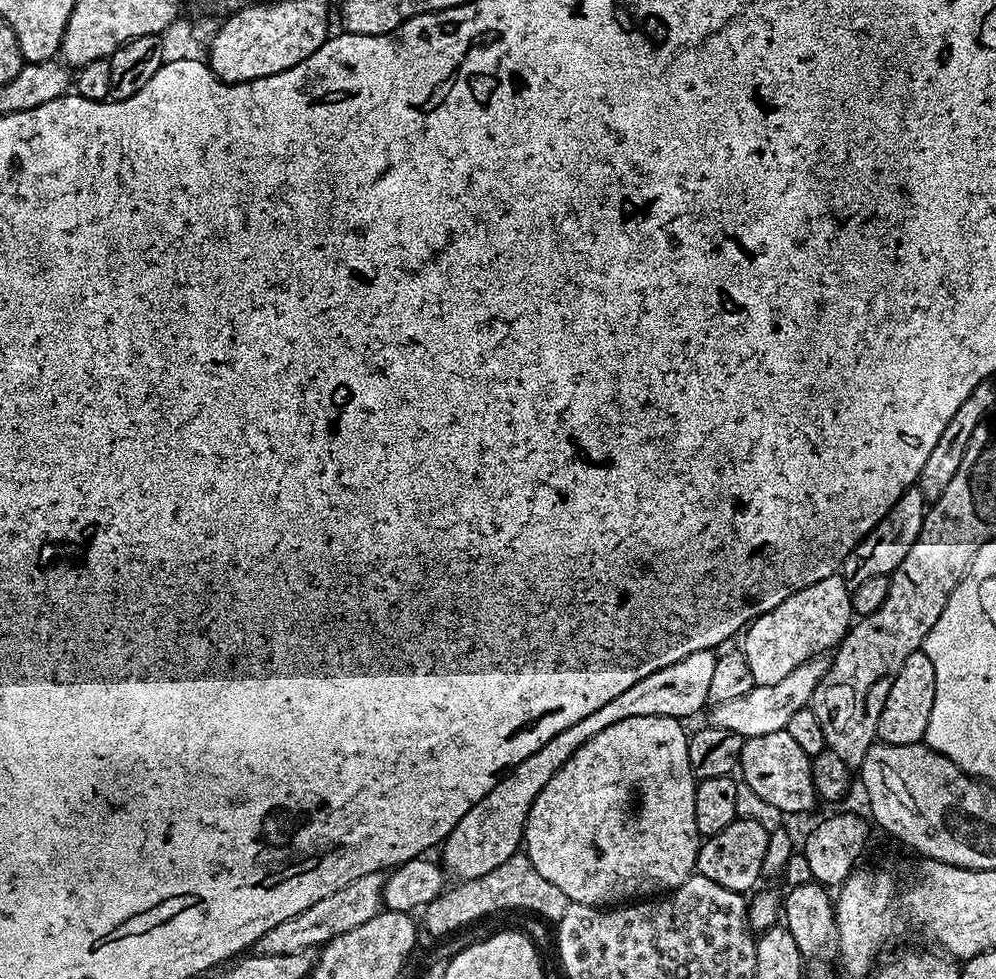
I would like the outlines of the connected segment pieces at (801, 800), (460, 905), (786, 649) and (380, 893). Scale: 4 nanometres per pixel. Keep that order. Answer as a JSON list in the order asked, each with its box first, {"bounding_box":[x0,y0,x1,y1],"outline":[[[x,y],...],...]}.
[{"bounding_box":[738,730,818,812],"outline":[[[787,730],[747,737],[742,746],[738,776],[747,791],[749,788],[762,803],[780,812],[804,812],[818,800],[812,781],[811,759],[806,750],[790,738]]]},{"bounding_box":[422,854,569,936],"outline":[[[517,854],[511,856],[506,862],[502,862],[502,866],[494,866],[494,870],[490,870],[490,874],[473,876],[471,880],[456,882],[453,888],[452,885],[445,887],[440,896],[434,898],[434,902],[430,902],[422,909],[422,916],[424,916],[422,928],[423,931],[425,928],[432,936],[448,936],[451,932],[456,932],[459,928],[464,928],[467,924],[482,919],[483,916],[492,916],[495,912],[508,912],[511,908],[517,908],[520,912],[533,912],[534,915],[541,916],[544,920],[559,922],[562,914],[566,914],[569,903],[566,894],[562,894],[562,890],[558,890],[558,886],[554,886],[554,882],[546,882],[546,878],[542,878],[542,874],[538,874],[538,870],[534,870],[527,854]]]},{"bounding_box":[742,575,853,686],"outline":[[[843,575],[822,578],[814,582],[814,586],[790,594],[786,602],[778,602],[774,610],[753,620],[743,633],[742,651],[746,654],[750,674],[754,674],[754,682],[774,686],[774,682],[786,678],[786,674],[794,674],[794,669],[802,666],[802,662],[835,649],[853,623],[852,588]]]},{"bounding_box":[254,872,384,956],"outline":[[[384,872],[362,874],[362,878],[354,878],[346,886],[334,890],[334,894],[326,894],[314,906],[306,906],[302,914],[294,914],[294,918],[286,918],[286,922],[278,922],[271,930],[266,930],[262,938],[254,945],[257,956],[266,954],[298,954],[316,950],[326,942],[338,938],[338,934],[346,934],[346,930],[354,930],[354,926],[362,926],[362,922],[370,922],[382,910],[384,902]]]}]

